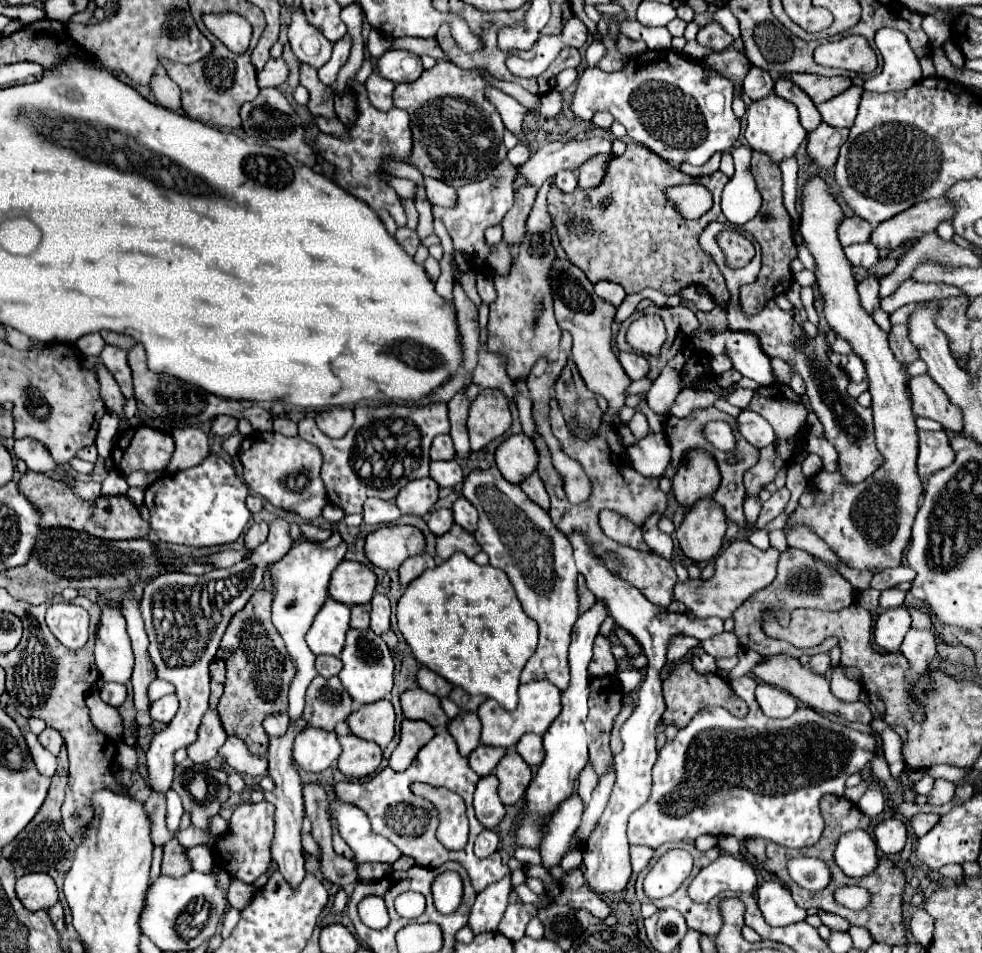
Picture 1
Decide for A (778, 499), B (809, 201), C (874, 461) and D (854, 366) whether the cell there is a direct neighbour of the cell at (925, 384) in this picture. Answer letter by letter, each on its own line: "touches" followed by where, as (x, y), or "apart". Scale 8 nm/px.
A: apart
B: touches (910, 398)
C: apart
D: apart

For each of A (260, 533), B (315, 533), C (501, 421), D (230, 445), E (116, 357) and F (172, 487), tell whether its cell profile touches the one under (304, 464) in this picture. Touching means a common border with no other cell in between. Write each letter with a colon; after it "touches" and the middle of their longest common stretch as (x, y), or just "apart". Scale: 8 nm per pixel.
A: apart
B: touches (307, 522)
C: apart
D: touches (240, 445)
E: apart
F: touches (245, 484)

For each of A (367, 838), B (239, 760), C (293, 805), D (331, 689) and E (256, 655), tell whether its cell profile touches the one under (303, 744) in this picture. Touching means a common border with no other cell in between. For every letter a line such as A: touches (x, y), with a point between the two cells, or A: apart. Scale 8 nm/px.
A: apart
B: apart
C: touches (293, 743)
D: touches (320, 728)
E: apart

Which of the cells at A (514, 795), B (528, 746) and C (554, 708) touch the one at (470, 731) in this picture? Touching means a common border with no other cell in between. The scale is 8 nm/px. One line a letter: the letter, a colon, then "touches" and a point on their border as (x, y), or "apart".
A: apart
B: apart
C: touches (481, 726)

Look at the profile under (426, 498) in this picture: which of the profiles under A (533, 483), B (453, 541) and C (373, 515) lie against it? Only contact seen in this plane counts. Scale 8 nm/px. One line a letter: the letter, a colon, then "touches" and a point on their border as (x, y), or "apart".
A: apart
B: apart
C: touches (398, 507)

